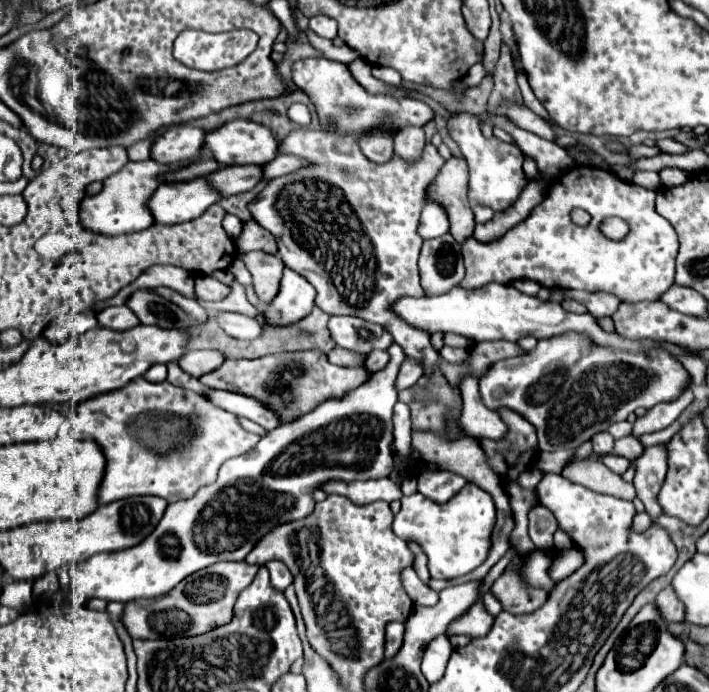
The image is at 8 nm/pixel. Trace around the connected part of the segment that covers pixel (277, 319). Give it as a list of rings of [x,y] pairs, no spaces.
[[[284,269],[284,277],[280,283],[280,293],[276,295],[276,301],[264,309],[264,319],[268,325],[276,327],[288,327],[292,323],[298,323],[304,319],[312,307],[314,307],[316,289],[292,269]]]

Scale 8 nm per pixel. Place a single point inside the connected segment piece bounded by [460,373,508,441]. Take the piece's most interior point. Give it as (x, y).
(476, 420)

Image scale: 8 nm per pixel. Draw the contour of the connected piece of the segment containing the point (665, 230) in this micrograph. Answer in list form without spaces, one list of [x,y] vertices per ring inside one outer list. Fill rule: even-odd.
[[[576,165],[570,171],[566,171],[562,177],[556,179],[558,183],[552,183],[544,201],[532,209],[532,213],[508,229],[504,237],[498,237],[490,243],[480,243],[476,239],[466,239],[462,243],[464,253],[464,265],[466,265],[466,277],[460,285],[464,287],[476,287],[484,285],[486,281],[496,283],[512,283],[516,279],[532,279],[548,289],[582,289],[582,291],[604,291],[620,297],[624,303],[640,303],[640,301],[658,301],[672,285],[674,285],[674,259],[678,253],[678,239],[674,227],[656,213],[654,209],[654,191],[644,189],[636,183],[628,183],[618,179],[614,173],[592,167],[590,165]],[[574,207],[580,207],[592,215],[590,225],[578,227],[572,223],[570,211]],[[608,217],[620,217],[628,221],[628,235],[620,241],[608,239],[600,231],[600,223]]]

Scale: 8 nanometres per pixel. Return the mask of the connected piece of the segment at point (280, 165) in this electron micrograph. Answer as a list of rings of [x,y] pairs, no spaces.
[[[278,155],[270,163],[262,165],[262,179],[270,181],[274,177],[282,177],[286,173],[296,171],[300,165],[306,165],[306,161],[302,161],[302,159],[294,157],[294,155]]]

